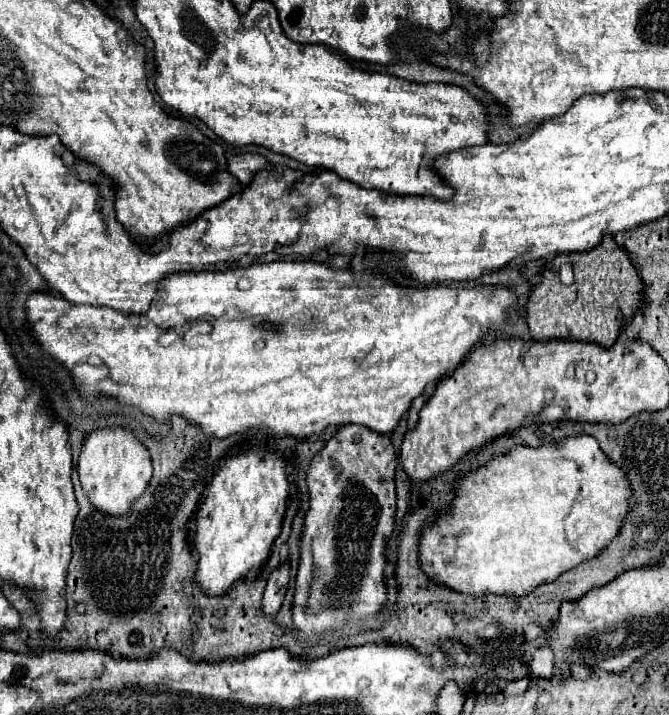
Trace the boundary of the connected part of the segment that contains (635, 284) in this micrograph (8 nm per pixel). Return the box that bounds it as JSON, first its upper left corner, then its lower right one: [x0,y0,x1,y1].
[526,234,642,346]

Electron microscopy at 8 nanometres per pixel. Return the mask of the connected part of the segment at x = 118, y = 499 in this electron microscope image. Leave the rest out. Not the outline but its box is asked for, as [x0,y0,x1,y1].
[80,426,152,516]

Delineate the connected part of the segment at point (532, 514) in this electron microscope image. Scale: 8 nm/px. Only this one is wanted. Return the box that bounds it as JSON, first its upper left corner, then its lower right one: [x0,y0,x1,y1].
[418,434,634,596]

